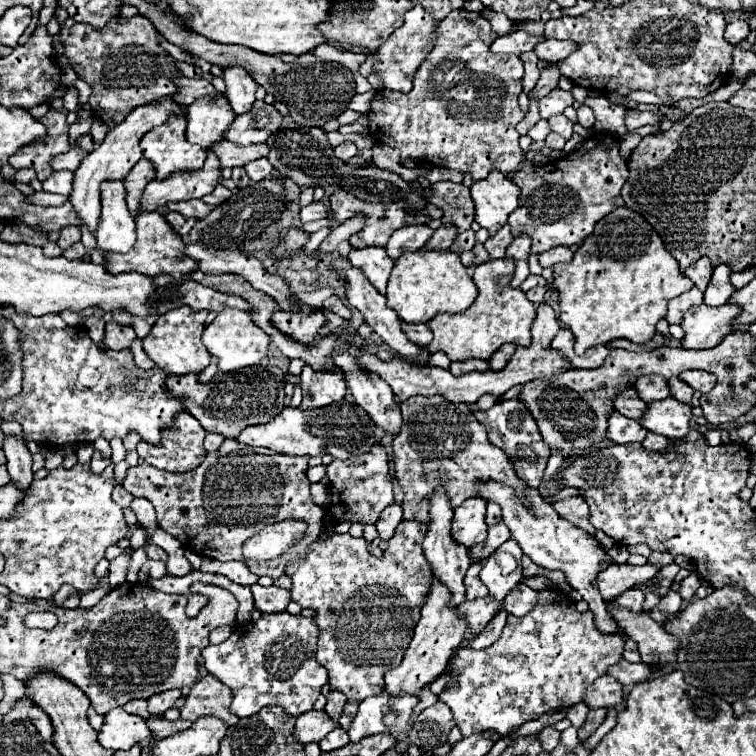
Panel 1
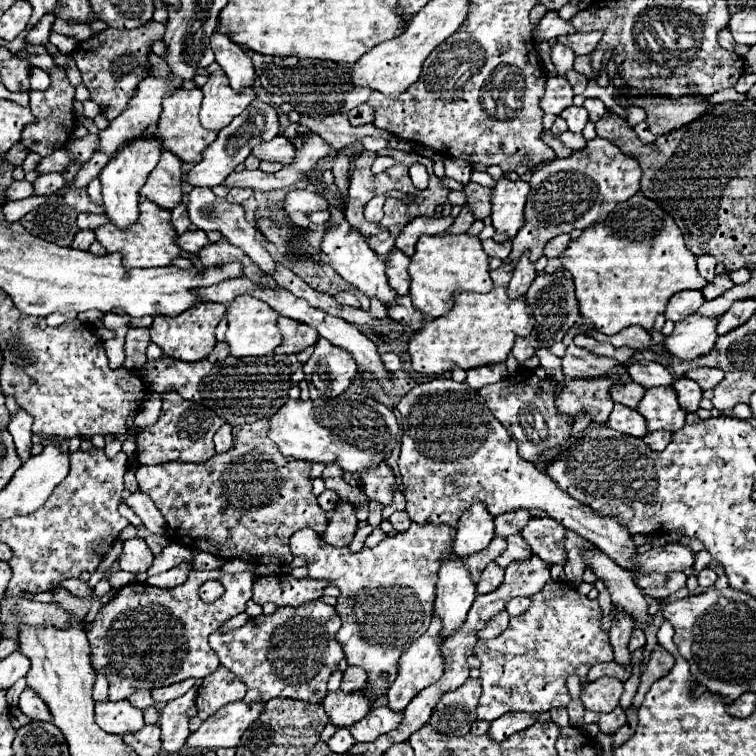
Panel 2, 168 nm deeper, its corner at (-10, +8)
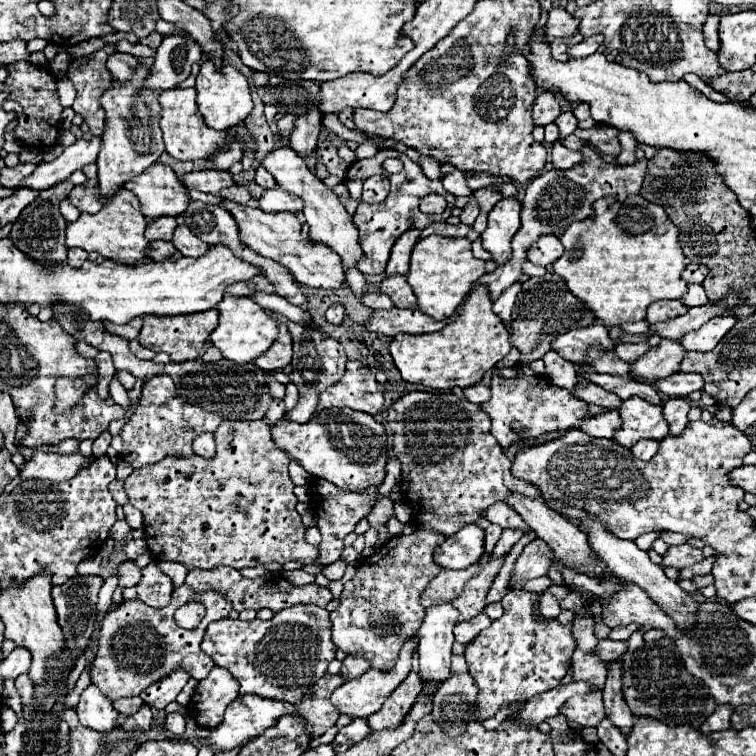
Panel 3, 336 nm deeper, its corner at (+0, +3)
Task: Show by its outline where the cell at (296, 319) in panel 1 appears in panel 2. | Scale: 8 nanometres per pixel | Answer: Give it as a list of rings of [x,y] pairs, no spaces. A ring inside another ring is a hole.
[[[278,319],[278,327],[282,331],[282,345],[276,349],[276,353],[284,353],[284,351],[298,353],[318,341],[318,333],[306,323],[294,319]]]

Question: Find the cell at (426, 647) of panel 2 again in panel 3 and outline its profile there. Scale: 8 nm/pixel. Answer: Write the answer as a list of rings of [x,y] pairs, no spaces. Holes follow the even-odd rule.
[[[414,656],[412,666],[414,668],[408,674],[408,678],[388,696],[384,706],[366,718],[372,730],[386,730],[386,728],[394,730],[402,724],[406,714],[410,712],[414,700],[418,698],[418,694],[422,690],[422,678],[418,674],[418,656]]]

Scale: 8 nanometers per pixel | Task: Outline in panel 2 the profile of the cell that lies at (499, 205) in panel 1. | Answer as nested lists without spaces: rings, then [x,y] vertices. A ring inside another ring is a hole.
[[[502,175],[492,187],[492,225],[496,229],[494,239],[506,241],[512,239],[524,223],[524,203],[528,197],[530,185],[526,181],[510,181]]]

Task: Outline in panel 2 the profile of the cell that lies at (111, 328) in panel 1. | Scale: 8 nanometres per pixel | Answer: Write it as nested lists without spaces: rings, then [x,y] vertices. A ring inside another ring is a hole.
[[[130,327],[128,335],[125,337],[124,351],[125,361],[124,367],[134,371],[144,367],[146,359],[146,347],[150,341],[150,333],[148,327]]]

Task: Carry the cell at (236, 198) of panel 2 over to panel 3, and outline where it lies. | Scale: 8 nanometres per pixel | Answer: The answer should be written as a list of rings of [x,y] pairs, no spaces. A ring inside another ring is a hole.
[[[234,184],[234,188],[226,188],[220,192],[222,198],[228,198],[228,200],[234,200],[238,204],[248,204],[250,202],[250,192],[246,186],[240,186],[240,184]]]

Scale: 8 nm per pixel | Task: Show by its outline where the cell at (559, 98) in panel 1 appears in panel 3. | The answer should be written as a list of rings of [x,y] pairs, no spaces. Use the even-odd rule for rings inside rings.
[[[540,92],[540,96],[534,102],[534,124],[536,126],[546,126],[554,122],[560,114],[560,104],[558,98],[552,92]]]

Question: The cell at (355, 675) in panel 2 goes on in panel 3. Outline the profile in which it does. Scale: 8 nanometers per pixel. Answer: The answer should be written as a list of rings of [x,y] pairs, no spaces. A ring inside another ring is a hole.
[[[346,656],[344,662],[342,662],[340,674],[342,674],[346,680],[352,680],[352,678],[362,676],[368,668],[370,668],[370,662],[364,660],[362,656]]]

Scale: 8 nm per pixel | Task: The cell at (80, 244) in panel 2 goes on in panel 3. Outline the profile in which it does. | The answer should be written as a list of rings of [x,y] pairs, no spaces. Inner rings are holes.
[[[70,248],[66,262],[68,262],[70,266],[74,266],[74,268],[80,268],[80,266],[86,262],[86,258],[88,258],[88,252],[84,252],[84,250],[80,250],[80,248]]]

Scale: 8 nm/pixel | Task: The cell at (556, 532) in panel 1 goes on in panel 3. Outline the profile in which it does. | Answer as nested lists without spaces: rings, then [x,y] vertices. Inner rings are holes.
[[[612,662],[608,664],[608,680],[606,680],[606,686],[604,686],[604,708],[606,708],[606,718],[616,726],[620,728],[620,732],[624,736],[628,736],[632,732],[632,726],[634,726],[634,718],[632,718],[632,712],[622,696],[622,666],[618,662]]]

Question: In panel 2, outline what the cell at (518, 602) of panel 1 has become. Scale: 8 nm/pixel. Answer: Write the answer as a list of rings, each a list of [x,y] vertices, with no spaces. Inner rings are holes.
[[[514,597],[514,599],[508,603],[506,611],[508,611],[510,615],[520,615],[520,613],[524,613],[528,607],[530,607],[530,597]]]

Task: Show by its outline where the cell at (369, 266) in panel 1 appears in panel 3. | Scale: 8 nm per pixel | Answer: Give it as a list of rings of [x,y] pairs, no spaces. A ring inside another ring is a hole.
[[[390,276],[384,278],[380,284],[380,290],[390,296],[396,308],[418,308],[418,302],[414,300],[414,292],[410,290],[410,284],[406,282],[406,276]]]

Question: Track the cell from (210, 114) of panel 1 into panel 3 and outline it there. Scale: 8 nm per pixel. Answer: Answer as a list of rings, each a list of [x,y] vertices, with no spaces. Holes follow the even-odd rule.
[[[206,60],[204,64],[200,64],[200,72],[196,76],[196,90],[198,90],[200,114],[204,116],[206,124],[214,130],[226,130],[226,128],[232,128],[234,124],[242,124],[244,118],[252,112],[248,80],[234,66],[216,68],[212,60]]]

